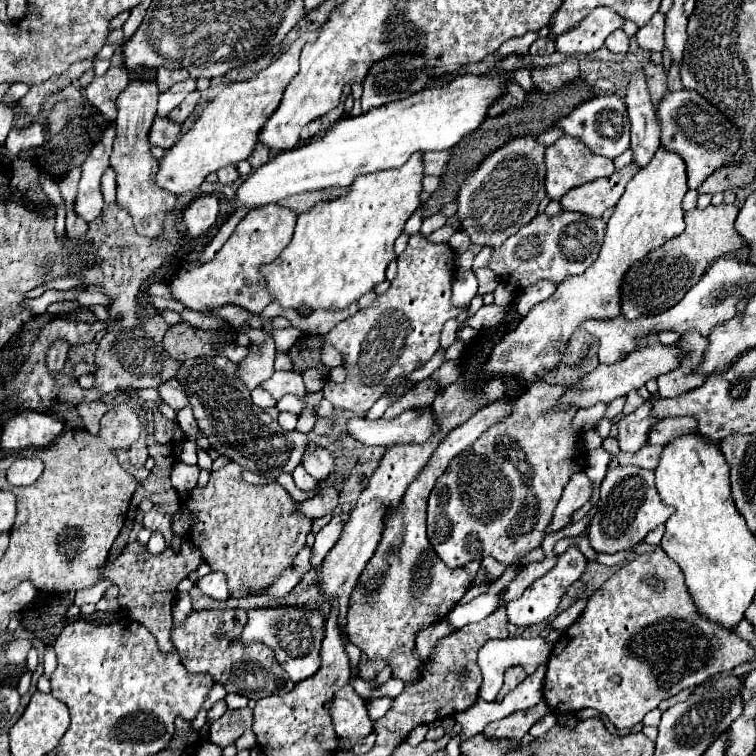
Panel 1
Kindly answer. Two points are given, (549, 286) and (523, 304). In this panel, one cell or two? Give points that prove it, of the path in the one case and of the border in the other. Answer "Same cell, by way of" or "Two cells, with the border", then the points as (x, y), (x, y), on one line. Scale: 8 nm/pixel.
Same cell, by way of (545, 291)

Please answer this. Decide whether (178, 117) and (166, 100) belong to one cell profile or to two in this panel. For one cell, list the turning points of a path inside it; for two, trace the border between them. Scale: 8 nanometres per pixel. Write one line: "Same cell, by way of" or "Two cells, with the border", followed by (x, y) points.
Two cells, with the border (168, 117), (169, 113), (185, 100), (185, 97), (188, 97), (197, 90)

